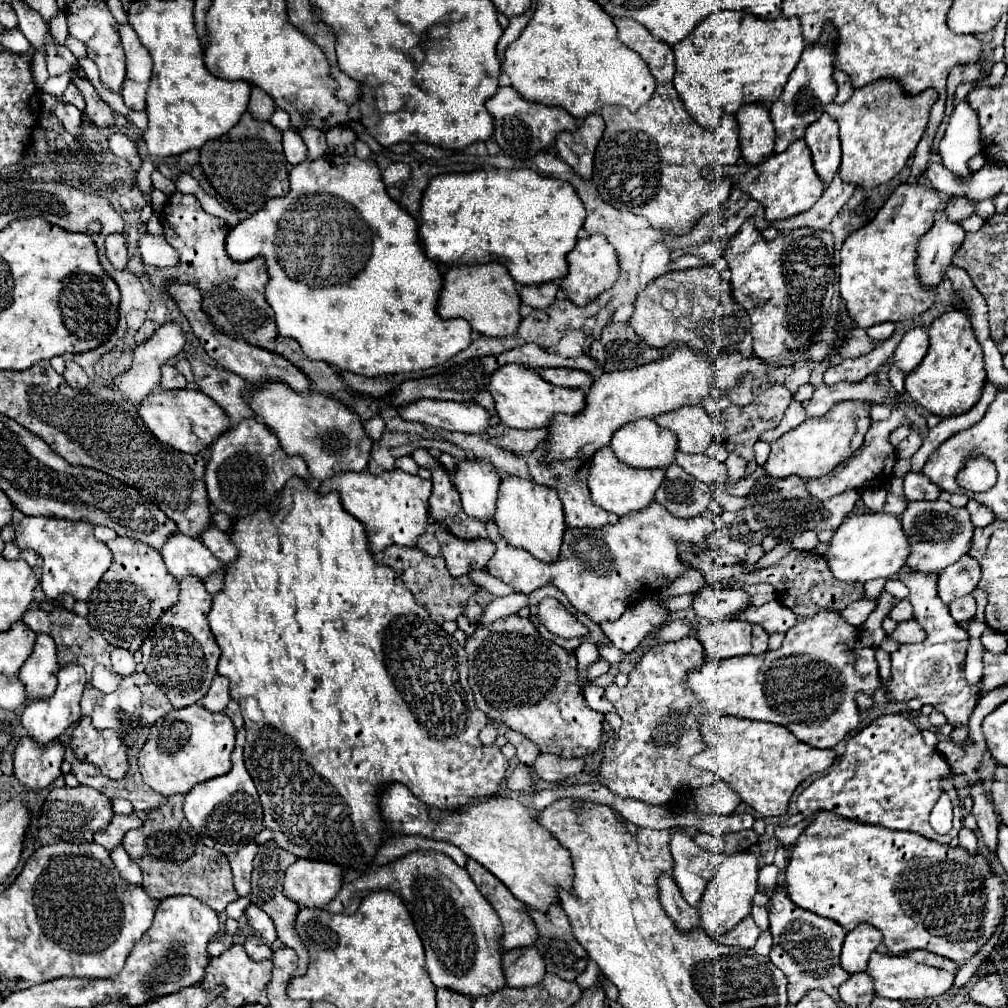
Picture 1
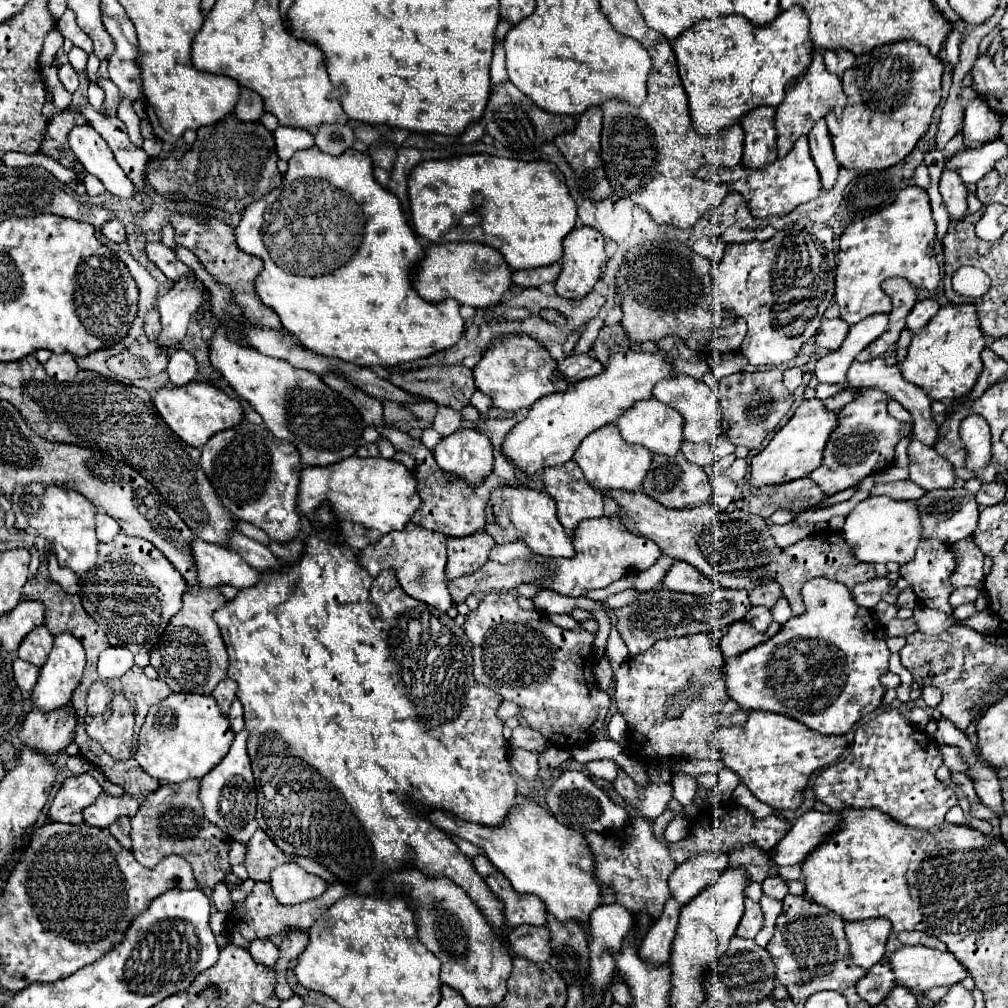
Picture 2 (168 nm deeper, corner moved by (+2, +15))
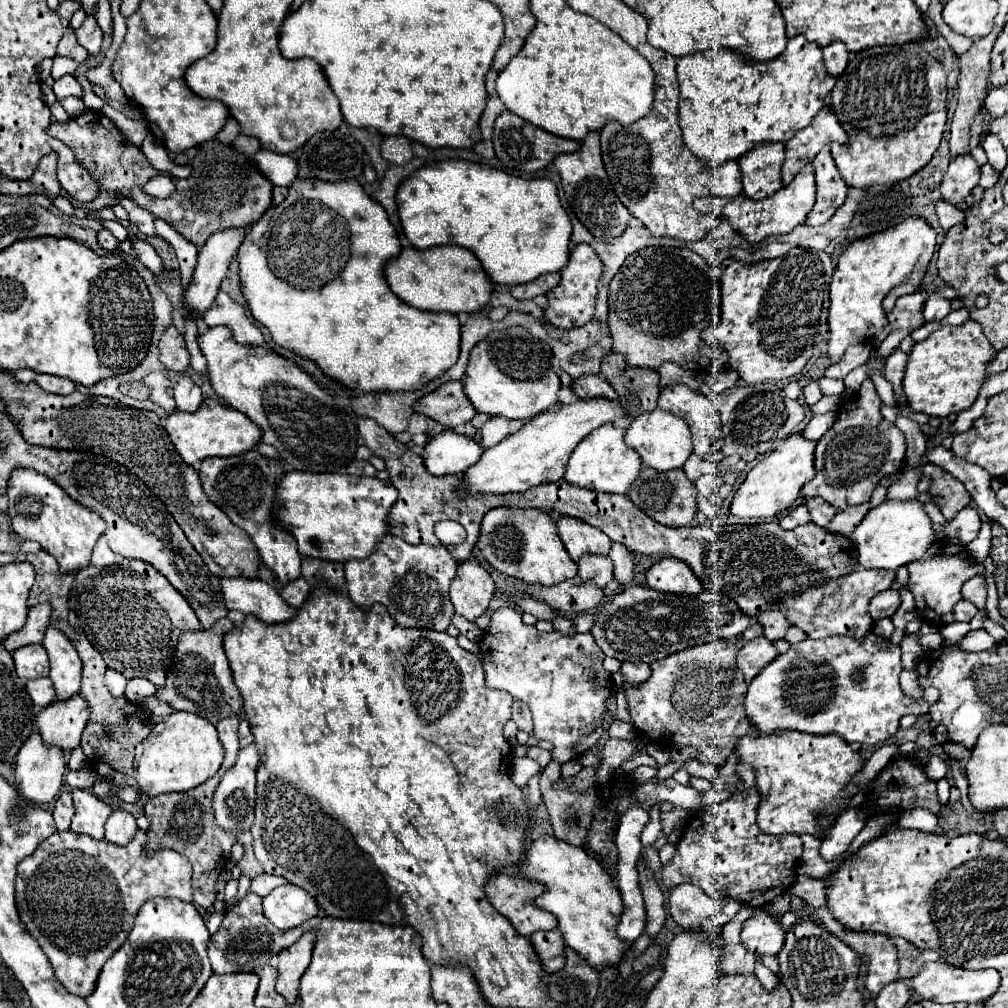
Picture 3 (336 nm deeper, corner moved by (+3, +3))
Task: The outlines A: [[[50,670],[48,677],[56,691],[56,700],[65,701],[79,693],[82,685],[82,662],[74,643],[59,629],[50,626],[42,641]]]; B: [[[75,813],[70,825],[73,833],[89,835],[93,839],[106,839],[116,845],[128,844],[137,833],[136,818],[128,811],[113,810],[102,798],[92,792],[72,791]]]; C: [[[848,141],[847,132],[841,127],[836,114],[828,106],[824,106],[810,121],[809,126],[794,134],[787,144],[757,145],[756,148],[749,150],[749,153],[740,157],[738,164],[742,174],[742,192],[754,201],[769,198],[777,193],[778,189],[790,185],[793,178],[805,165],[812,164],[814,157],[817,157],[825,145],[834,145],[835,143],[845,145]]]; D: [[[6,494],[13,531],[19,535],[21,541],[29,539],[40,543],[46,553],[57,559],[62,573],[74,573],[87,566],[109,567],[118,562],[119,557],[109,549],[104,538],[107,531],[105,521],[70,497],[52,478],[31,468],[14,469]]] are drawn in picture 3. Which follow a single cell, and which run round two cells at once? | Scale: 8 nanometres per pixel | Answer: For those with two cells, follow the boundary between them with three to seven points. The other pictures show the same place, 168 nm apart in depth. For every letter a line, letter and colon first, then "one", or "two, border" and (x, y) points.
A: one
B: two, border (114, 810), (104, 822), (104, 837)
C: two, border (785, 144), (784, 160), (780, 168), (781, 182), (784, 185)
D: two, border (103, 536), (94, 544), (89, 559), (90, 565)

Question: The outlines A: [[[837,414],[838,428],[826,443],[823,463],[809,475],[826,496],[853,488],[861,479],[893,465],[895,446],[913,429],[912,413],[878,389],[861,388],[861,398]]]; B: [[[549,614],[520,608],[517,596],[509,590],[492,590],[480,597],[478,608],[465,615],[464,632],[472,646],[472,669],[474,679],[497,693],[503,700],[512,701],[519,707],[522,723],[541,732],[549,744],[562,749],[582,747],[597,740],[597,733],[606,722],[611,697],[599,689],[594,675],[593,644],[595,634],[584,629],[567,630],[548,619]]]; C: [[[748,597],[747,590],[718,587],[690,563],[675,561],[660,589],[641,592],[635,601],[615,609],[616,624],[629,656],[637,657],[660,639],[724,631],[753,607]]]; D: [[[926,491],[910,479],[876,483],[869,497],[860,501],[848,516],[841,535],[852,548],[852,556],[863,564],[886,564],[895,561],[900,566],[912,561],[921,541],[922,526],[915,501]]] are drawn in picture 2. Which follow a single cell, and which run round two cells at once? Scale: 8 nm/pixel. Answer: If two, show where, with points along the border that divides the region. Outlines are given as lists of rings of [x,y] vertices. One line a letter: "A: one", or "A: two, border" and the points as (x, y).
A: two, border (891, 399), (887, 403), (887, 410), (899, 420), (908, 421), (912, 424)
B: one
C: two, border (717, 586), (706, 595), (689, 594), (662, 587)
D: two, border (869, 496), (887, 495), (914, 502)

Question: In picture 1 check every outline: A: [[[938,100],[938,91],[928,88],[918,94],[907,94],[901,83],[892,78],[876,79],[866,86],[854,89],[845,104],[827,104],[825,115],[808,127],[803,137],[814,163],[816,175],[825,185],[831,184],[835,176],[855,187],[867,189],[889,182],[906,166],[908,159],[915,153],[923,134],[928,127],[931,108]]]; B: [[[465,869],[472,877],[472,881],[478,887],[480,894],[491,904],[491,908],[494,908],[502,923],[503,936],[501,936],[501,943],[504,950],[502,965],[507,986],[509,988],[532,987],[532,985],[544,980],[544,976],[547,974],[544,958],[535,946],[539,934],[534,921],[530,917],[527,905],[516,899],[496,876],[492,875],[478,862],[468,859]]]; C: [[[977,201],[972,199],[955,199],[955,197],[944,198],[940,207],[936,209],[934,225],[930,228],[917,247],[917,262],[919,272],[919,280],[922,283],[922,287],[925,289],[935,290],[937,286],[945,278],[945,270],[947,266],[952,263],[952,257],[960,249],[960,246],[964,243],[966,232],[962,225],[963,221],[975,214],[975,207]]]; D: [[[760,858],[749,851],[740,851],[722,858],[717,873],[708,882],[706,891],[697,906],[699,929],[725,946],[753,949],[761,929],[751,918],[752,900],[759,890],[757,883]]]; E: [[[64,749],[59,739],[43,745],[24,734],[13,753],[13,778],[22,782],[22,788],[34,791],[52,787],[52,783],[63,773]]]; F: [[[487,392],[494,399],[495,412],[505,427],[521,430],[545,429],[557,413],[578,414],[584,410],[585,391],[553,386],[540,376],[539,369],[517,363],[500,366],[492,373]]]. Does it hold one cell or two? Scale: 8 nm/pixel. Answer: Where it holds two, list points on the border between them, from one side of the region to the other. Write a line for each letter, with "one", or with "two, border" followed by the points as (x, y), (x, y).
A: two, border (825, 113), (835, 121), (838, 128), (837, 135), (840, 147), (838, 174)
B: two, border (534, 945), (518, 946), (504, 951)
C: two, border (948, 198), (946, 213), (951, 219), (961, 224)
D: two, border (750, 915), (728, 931), (721, 940)
E: one
F: one

